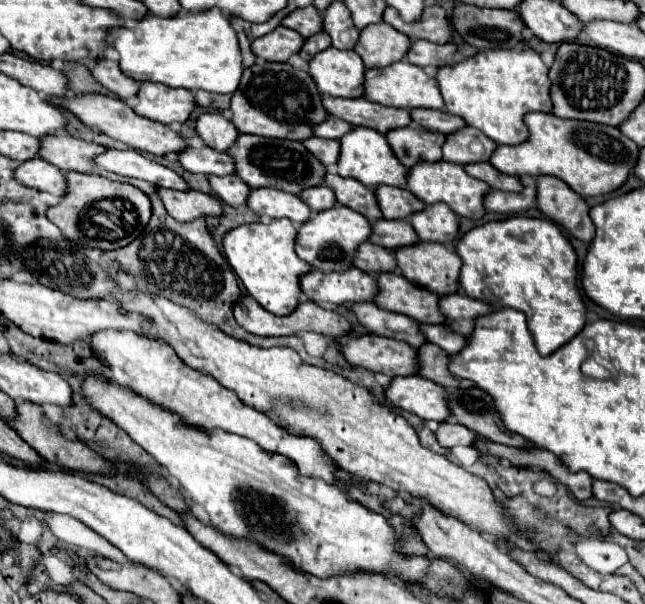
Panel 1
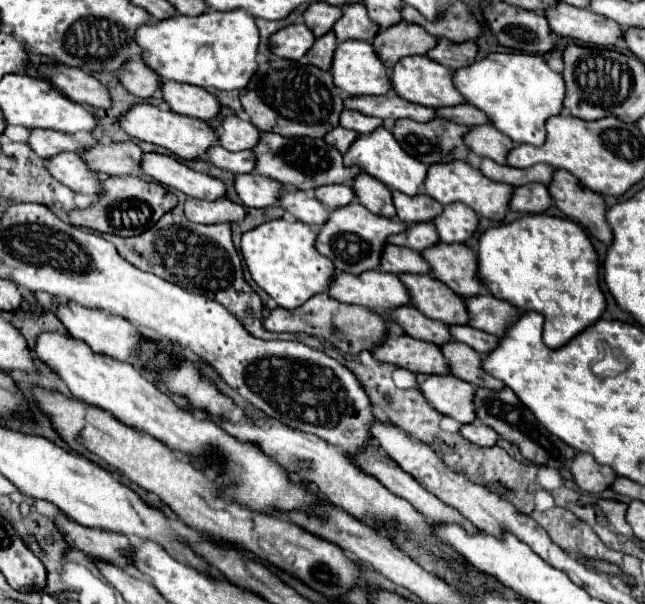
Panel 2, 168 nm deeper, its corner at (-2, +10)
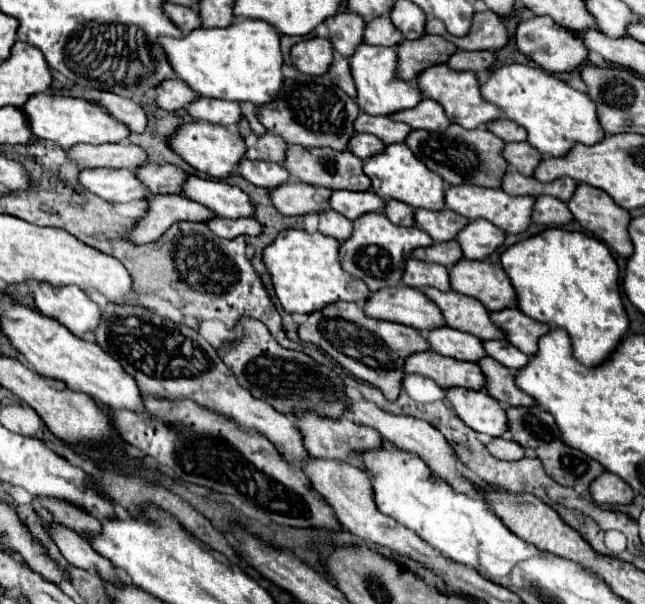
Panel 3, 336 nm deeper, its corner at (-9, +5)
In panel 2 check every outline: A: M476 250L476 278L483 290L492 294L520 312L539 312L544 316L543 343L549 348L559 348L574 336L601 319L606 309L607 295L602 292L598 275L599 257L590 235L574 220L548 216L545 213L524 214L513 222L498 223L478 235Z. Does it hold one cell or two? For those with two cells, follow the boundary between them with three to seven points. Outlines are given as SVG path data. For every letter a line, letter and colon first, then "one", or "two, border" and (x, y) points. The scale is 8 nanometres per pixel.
A: one

